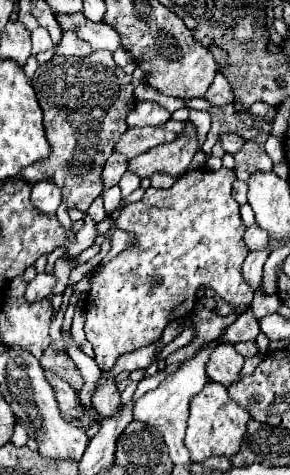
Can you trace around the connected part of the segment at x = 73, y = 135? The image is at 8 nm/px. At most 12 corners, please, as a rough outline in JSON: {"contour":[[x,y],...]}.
{"contour":[[113,54],[53,56],[33,76],[51,156],[21,170],[69,208],[103,192],[133,76]]}

